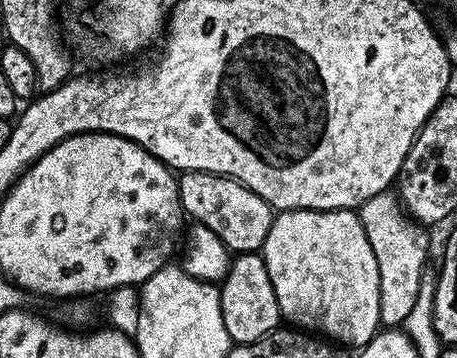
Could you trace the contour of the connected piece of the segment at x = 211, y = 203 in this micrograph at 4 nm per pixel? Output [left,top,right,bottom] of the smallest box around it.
[178,171,274,253]

